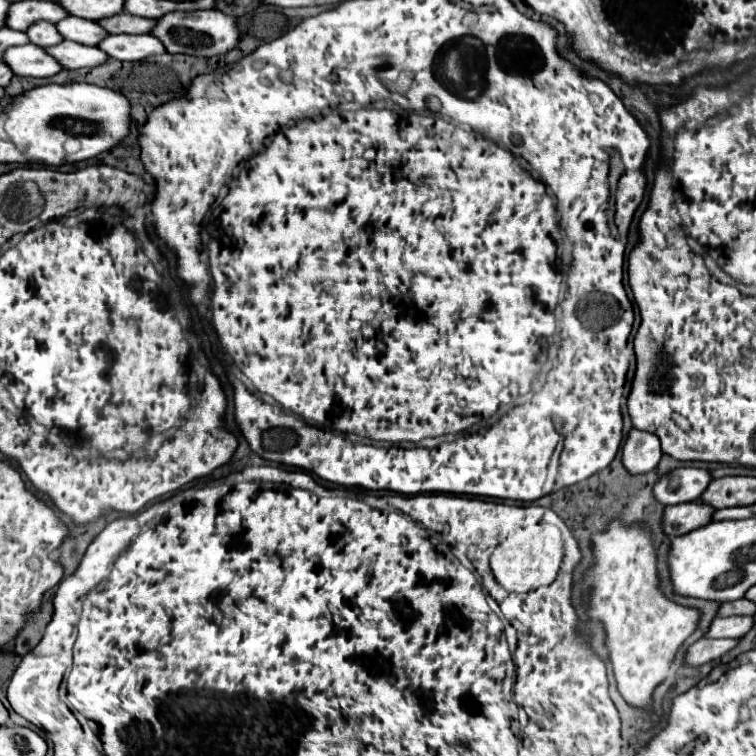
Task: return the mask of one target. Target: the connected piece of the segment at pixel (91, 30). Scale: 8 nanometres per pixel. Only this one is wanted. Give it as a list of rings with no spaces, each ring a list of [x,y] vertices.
[[[65,17],[63,21],[57,23],[57,29],[65,39],[77,41],[83,45],[97,45],[103,39],[107,39],[107,31],[99,27],[97,21],[89,21],[89,19]]]

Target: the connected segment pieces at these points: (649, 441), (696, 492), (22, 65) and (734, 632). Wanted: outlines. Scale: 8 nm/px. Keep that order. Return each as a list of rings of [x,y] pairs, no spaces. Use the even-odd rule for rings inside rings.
[[[631,429],[623,443],[623,465],[629,473],[647,473],[655,469],[661,459],[659,439],[653,433]]]
[[[679,467],[663,475],[655,485],[655,497],[663,505],[679,505],[699,501],[713,481],[711,471],[697,467]]]
[[[33,43],[23,45],[23,47],[11,47],[7,49],[3,61],[13,69],[15,75],[23,75],[23,77],[53,77],[59,71],[63,71],[61,63],[47,55],[45,49],[35,47]]]
[[[733,615],[733,617],[715,617],[711,627],[709,627],[709,633],[705,637],[711,637],[711,639],[717,639],[717,637],[743,637],[751,631],[753,627],[753,617],[747,617],[747,615]]]

